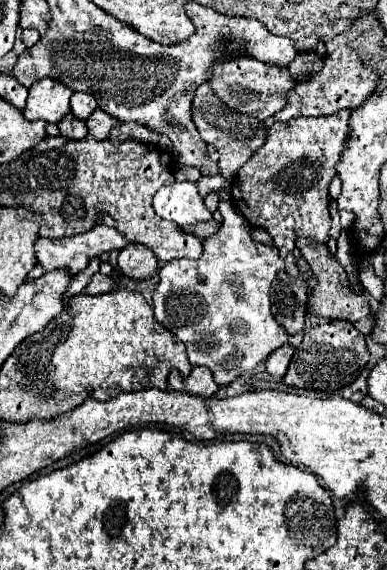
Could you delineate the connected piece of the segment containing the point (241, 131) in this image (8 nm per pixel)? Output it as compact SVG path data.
M202 83L200 89L196 91L192 113L194 113L194 123L198 125L198 131L200 131L202 139L206 143L212 143L220 151L220 157L222 157L220 175L226 177L228 181L232 181L232 177L236 177L238 169L254 155L254 151L258 151L266 143L268 129L266 129L264 121L258 121L256 117L242 117L238 111L226 107L214 95L210 83Z

